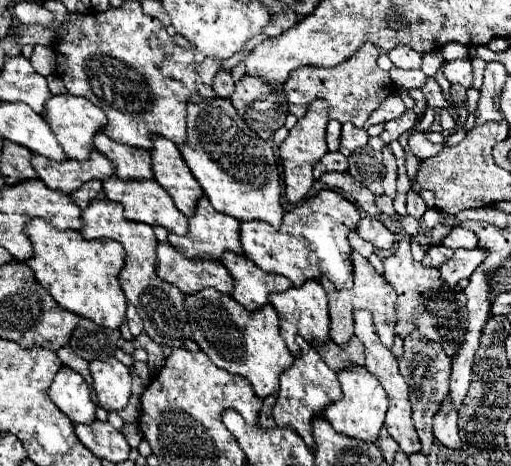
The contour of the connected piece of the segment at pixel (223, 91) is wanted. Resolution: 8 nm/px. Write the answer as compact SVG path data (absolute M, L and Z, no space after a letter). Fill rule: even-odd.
M221 68L217 74L215 74L215 82L213 82L213 90L217 96L221 98L229 98L233 94L233 76L229 70Z

